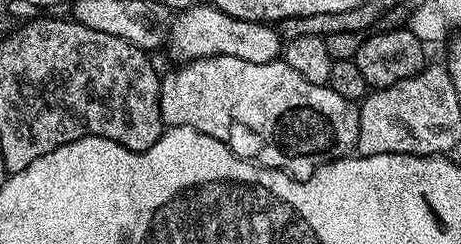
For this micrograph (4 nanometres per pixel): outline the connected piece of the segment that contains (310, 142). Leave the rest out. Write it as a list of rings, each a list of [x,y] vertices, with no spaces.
[[[219,55],[181,63],[173,68],[177,69],[161,77],[159,107],[161,120],[166,126],[186,125],[212,137],[221,137],[221,129],[229,129],[232,125],[250,129],[251,132],[258,133],[263,140],[297,156],[285,157],[279,165],[284,172],[298,179],[310,177],[319,164],[318,159],[336,159],[354,152],[359,135],[358,102],[343,99],[343,95],[339,95],[339,91],[332,89],[329,84],[307,83],[307,79],[303,79],[303,75],[299,75],[299,71],[294,71],[283,59],[251,63],[247,59]]]

